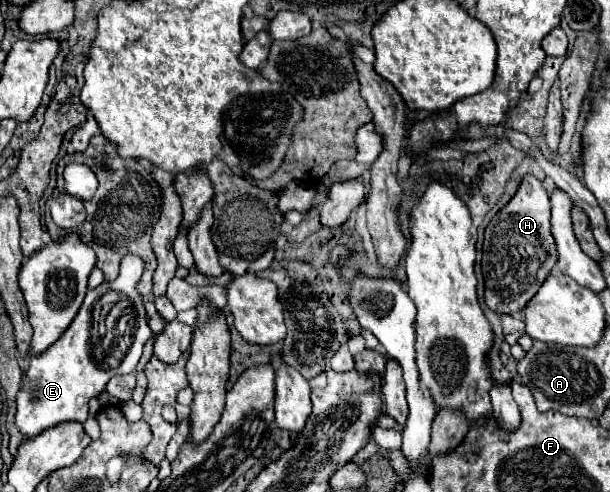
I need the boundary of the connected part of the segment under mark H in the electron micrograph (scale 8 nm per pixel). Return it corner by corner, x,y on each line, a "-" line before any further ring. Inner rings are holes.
524,175
516,195
502,207
486,227
482,273
486,281
484,301
496,313
518,313
542,287
558,263
556,239
550,231
550,199
534,175

